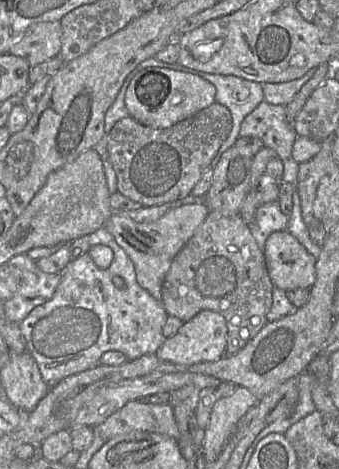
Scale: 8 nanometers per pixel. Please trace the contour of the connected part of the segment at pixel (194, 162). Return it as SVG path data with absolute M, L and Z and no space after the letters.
M217 102L168 128L152 128L128 116L107 133L117 192L143 207L174 202L191 194L232 129L229 109Z

